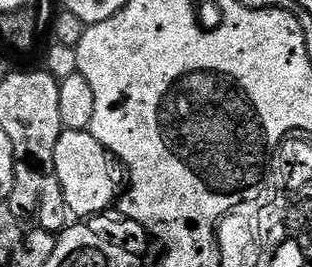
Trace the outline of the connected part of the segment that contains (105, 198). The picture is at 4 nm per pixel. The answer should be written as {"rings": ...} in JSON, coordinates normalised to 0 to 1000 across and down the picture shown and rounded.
{"rings":[[[208,483],[173,551],[173,640],[199,700],[205,757],[221,801],[244,820],[295,820],[304,798],[362,779],[375,749],[372,633],[365,592],[308,509],[279,483]]]}

